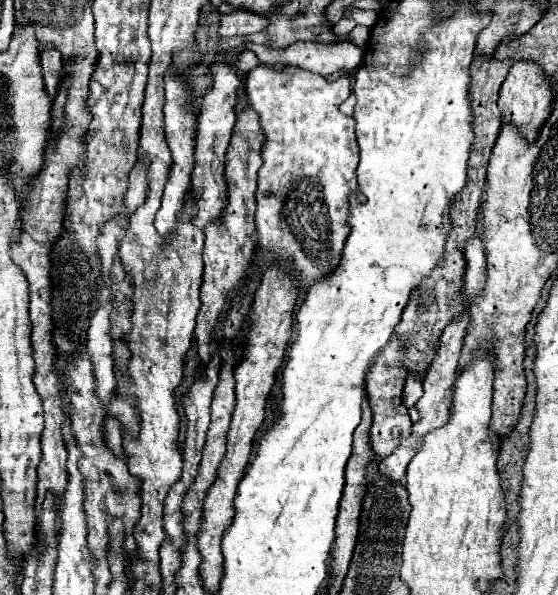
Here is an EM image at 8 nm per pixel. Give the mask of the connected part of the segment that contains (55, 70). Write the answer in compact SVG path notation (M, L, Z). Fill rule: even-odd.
M45 50L41 54L41 68L43 68L43 80L45 80L45 88L47 94L51 98L55 98L57 88L59 88L59 80L61 80L61 54L57 50Z

